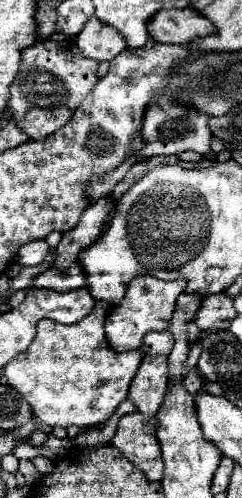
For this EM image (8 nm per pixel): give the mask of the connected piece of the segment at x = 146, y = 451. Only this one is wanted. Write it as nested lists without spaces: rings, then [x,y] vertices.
[[[140,412],[126,414],[120,420],[118,432],[112,444],[132,462],[136,464],[150,482],[160,482],[164,472],[164,462],[158,446],[158,438],[154,434],[154,422],[142,420]]]

